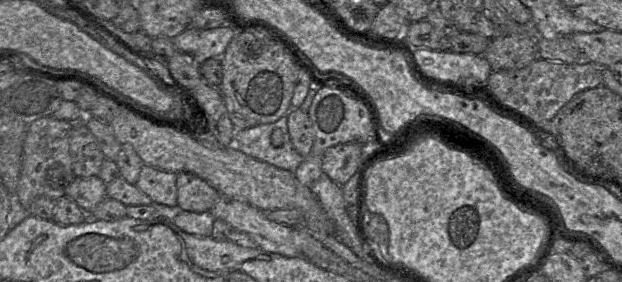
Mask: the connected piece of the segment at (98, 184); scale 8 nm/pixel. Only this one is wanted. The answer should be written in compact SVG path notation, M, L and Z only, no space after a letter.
M99 176L75 177L66 188L65 196L89 215L107 197L106 185Z

